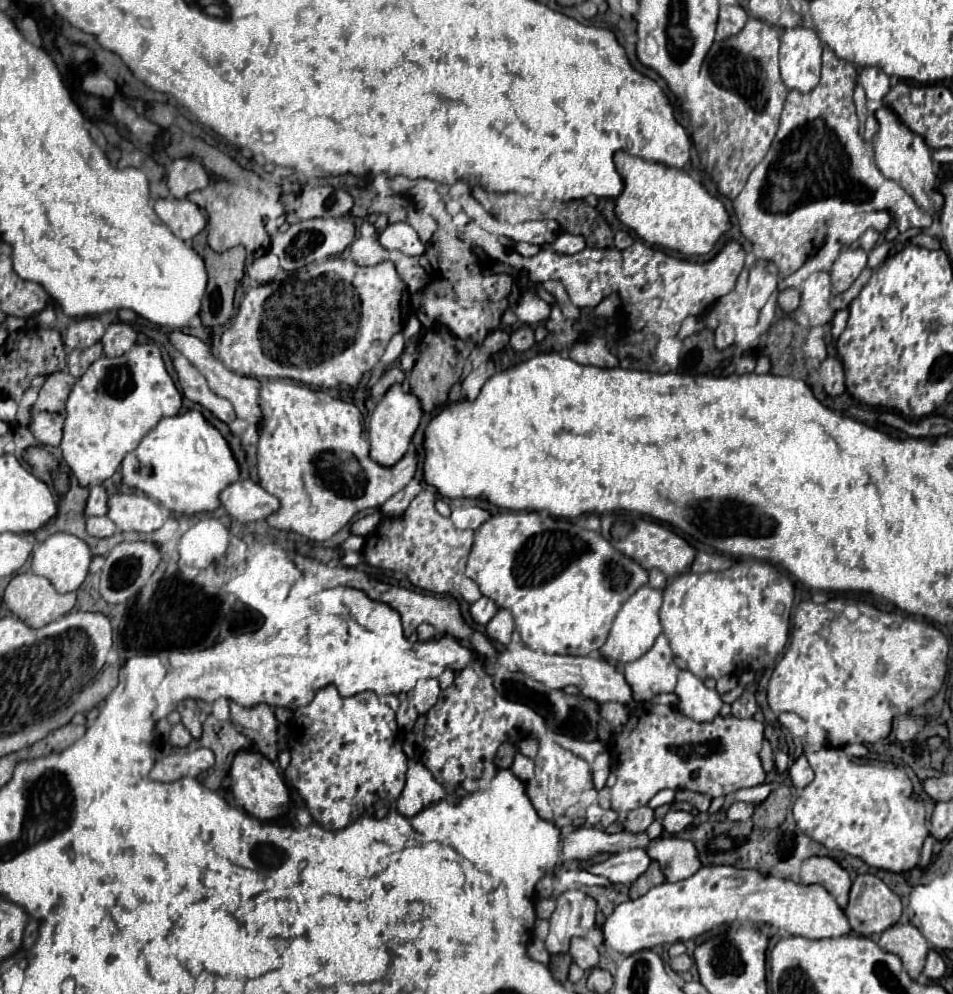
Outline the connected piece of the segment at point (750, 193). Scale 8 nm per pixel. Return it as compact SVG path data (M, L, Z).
M823 47L823 59L833 59L833 67L823 73L817 89L809 93L789 91L779 131L773 139L765 159L751 171L743 191L733 199L733 211L739 221L743 237L753 245L753 253L765 261L773 261L779 267L779 277L795 273L813 249L813 239L821 227L827 227L835 213L869 213L887 209L897 229L903 233L909 227L929 227L933 217L923 211L909 193L893 179L887 179L875 165L873 145L859 133L859 117L853 103L853 91L857 85L857 69L845 63Z

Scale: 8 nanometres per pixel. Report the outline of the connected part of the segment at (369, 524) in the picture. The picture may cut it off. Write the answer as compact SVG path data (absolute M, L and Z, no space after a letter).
M371 513L371 515L361 517L359 521L355 521L355 523L351 525L351 531L357 533L357 535L367 535L367 533L371 533L379 523L381 523L381 513Z

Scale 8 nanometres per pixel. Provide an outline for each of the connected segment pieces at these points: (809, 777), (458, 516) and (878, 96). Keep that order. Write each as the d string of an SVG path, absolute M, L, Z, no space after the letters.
M805 755L795 759L795 763L789 767L789 775L797 789L803 789L805 785L809 785L809 781L813 781L813 769L809 767Z
M453 507L449 515L457 529L479 529L489 517L493 517L493 513L481 507Z
M865 67L859 73L859 83L863 85L867 99L871 101L881 101L887 93L889 93L889 77L885 73L881 73L881 69L877 67Z

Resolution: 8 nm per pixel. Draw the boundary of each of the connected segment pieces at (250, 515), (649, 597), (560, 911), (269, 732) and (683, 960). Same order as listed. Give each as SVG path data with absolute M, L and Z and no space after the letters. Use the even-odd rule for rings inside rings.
M237 481L223 489L221 503L225 511L239 523L265 523L269 515L273 515L281 505L277 497L269 495L255 481Z
M649 585L637 589L621 607L621 611L617 613L615 621L613 621L613 627L609 631L609 637L607 637L607 643L599 649L599 655L605 657L605 659L611 659L611 661L617 661L621 665L625 663L631 663L639 657L643 657L651 645L655 643L657 635L665 635L663 633L663 625L659 621L659 609L661 609L661 603L663 603L664 594L659 589L653 589Z
M579 889L565 891L557 897L557 909L549 919L549 937L545 947L551 955L569 951L573 937L585 937L595 925L597 901Z
M231 703L231 721L243 727L243 735L247 735L269 761L277 761L277 719L269 705L257 705L253 709L239 707Z
M679 955L679 957L673 957L671 959L671 969L677 971L677 973L689 971L691 967L693 967L693 959L689 955Z

